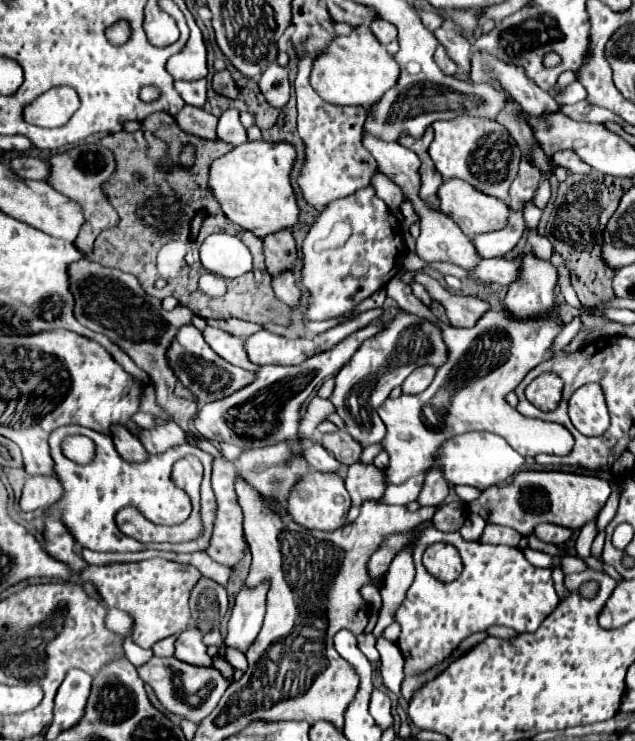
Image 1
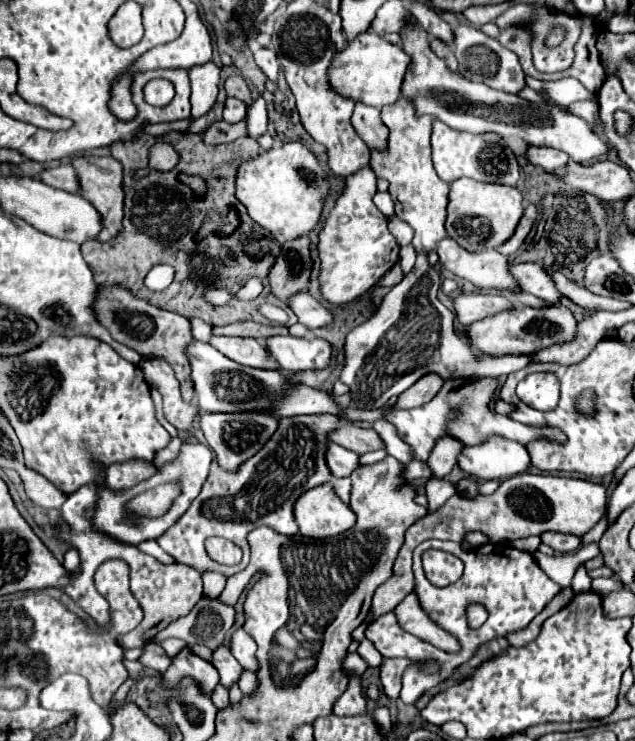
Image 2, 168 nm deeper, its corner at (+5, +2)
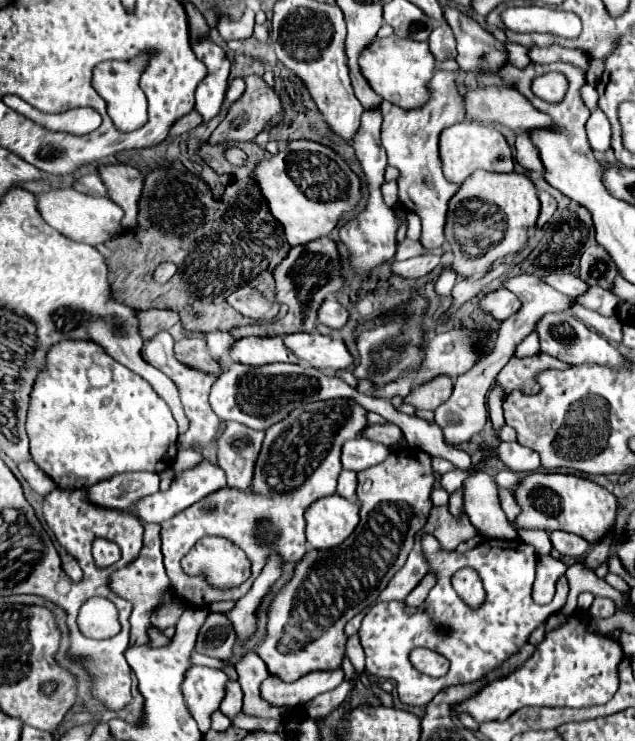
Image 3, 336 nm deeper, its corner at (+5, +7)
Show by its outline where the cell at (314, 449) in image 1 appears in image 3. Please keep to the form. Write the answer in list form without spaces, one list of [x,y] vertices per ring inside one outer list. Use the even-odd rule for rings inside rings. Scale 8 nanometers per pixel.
[[[355,438],[343,444],[341,464],[345,470],[359,472],[383,462],[387,456],[389,456],[389,448],[385,448],[383,444],[371,442],[367,438]]]

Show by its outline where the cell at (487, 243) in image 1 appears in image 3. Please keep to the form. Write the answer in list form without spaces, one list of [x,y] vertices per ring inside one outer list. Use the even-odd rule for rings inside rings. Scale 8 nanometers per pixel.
[[[539,192],[539,202],[541,202],[541,212],[539,212],[539,218],[537,218],[537,228],[541,228],[555,212],[557,208],[557,202],[553,196],[549,196],[547,192]]]

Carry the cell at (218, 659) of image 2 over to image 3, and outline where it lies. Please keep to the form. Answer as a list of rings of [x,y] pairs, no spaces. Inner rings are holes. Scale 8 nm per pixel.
[[[233,680],[227,682],[227,688],[225,688],[225,698],[221,702],[221,712],[229,718],[233,718],[243,706],[243,692],[241,692],[241,686],[235,684]]]

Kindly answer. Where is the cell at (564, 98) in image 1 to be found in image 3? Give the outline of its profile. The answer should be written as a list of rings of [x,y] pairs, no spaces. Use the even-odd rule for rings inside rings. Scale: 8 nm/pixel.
[[[601,108],[591,110],[591,116],[587,120],[587,136],[589,136],[589,144],[593,150],[605,152],[609,148],[611,126],[609,126],[609,120]]]

